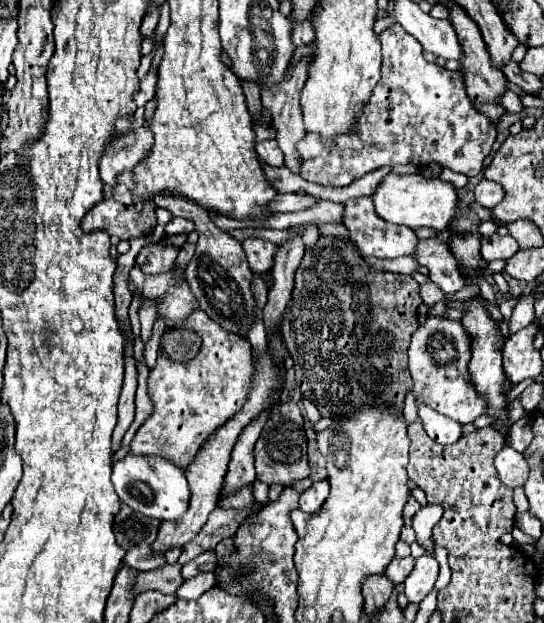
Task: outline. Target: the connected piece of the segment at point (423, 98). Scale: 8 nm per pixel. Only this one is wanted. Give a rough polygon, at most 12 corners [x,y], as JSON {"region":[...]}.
{"region":[[380,34],[352,134],[306,132],[300,176],[348,186],[394,164],[482,170],[496,126],[460,72]]}

